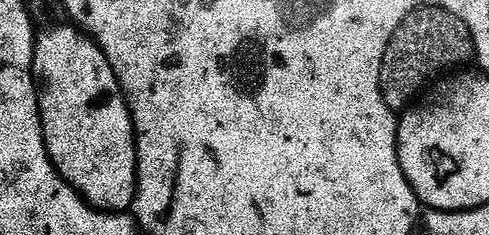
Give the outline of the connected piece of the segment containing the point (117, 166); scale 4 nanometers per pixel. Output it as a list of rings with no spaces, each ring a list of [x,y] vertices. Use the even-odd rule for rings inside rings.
[[[68,26],[49,27],[46,31],[38,30],[35,35],[37,48],[33,51],[33,73],[39,88],[37,104],[41,107],[41,128],[49,159],[90,207],[125,213],[132,208],[137,196],[137,137],[133,119],[103,49],[80,27]]]

